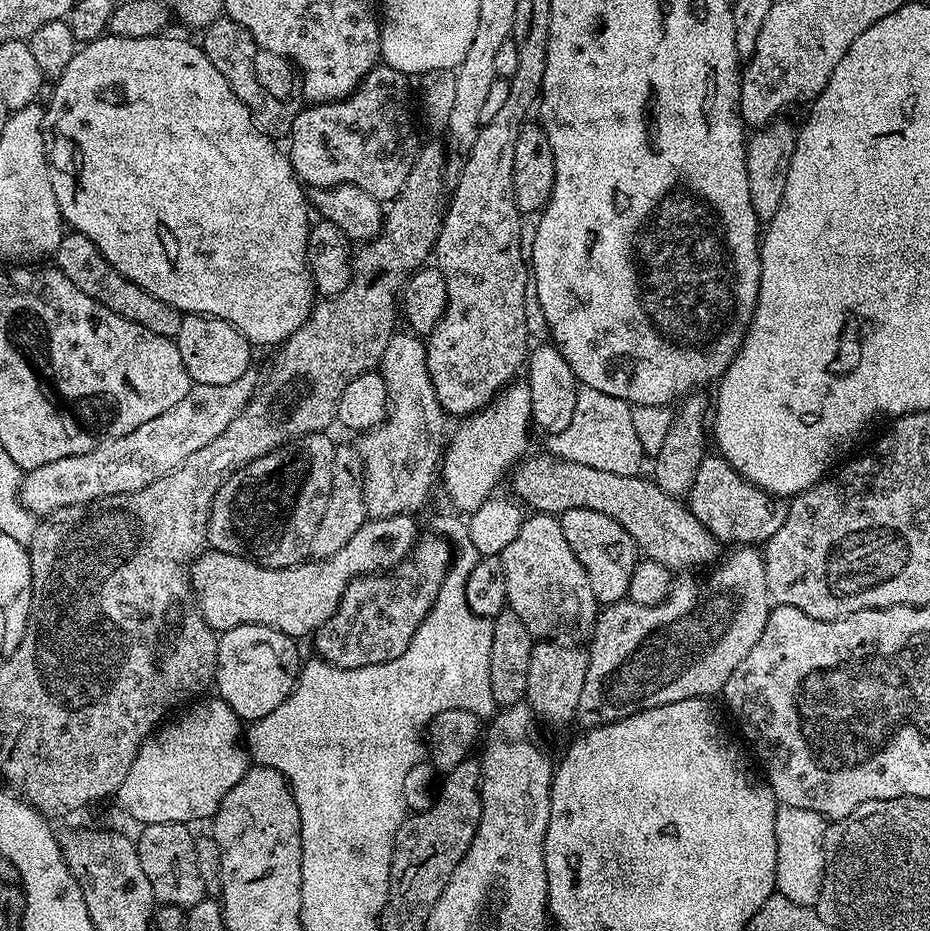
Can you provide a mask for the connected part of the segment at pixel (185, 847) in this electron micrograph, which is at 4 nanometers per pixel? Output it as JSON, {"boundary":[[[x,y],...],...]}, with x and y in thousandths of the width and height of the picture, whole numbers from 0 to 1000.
{"boundary":[[[156,885],[149,890],[151,898],[145,899],[148,926],[153,926],[161,956],[172,971],[201,977],[222,966],[217,939],[213,939],[211,898],[206,892],[201,885]]]}

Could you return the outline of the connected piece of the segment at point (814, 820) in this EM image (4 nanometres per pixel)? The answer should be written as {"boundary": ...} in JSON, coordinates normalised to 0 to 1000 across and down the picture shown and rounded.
{"boundary":[[[839,866],[834,869],[834,958],[863,975],[877,972],[886,951],[886,893],[890,886],[888,878],[873,868],[862,870],[862,866]]]}

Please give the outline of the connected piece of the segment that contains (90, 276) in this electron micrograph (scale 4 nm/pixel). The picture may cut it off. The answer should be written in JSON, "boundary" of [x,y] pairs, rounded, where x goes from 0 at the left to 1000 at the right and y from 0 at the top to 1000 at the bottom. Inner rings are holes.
{"boundary":[[[77,247],[69,252],[67,260],[62,260],[58,284],[67,294],[71,294],[71,299],[75,299],[75,303],[80,303],[80,307],[84,307],[84,311],[88,311],[88,316],[101,320],[101,324],[110,324],[110,329],[123,333],[123,337],[140,346],[148,346],[148,350],[157,350],[157,354],[166,354],[166,359],[186,363],[191,359],[198,345],[196,336],[153,311],[153,307],[127,294],[127,290],[123,290],[118,281],[114,281],[105,264],[101,264],[101,260],[97,260],[97,256],[88,250]]]}

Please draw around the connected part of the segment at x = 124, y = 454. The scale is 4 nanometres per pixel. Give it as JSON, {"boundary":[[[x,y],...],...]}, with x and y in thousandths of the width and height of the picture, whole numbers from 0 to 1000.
{"boundary":[[[269,397],[260,402],[260,406],[253,410],[243,410],[243,415],[222,415],[220,412],[208,412],[205,419],[196,427],[196,432],[190,432],[188,436],[183,436],[178,445],[170,445],[170,449],[161,449],[161,453],[153,453],[148,462],[140,462],[140,466],[131,466],[131,470],[114,473],[106,477],[101,483],[92,488],[84,488],[75,492],[62,492],[62,496],[52,496],[49,501],[31,503],[25,508],[22,518],[22,537],[40,556],[46,556],[56,550],[67,548],[71,544],[81,541],[96,541],[99,537],[109,537],[123,531],[135,531],[144,526],[153,526],[153,522],[161,522],[170,513],[183,509],[204,488],[212,483],[217,483],[217,479],[226,479],[256,445],[260,445],[262,437],[271,431],[275,424],[277,416],[277,404],[275,408],[274,398]]]}

